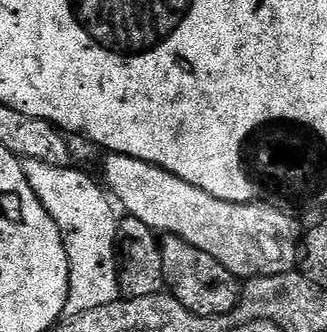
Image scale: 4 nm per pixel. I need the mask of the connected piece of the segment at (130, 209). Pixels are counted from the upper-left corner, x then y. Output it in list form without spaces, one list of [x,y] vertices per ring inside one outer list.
[[[108,154],[105,159],[102,182],[107,193],[124,205],[127,217],[142,220],[157,235],[173,234],[194,244],[241,280],[290,274],[297,269],[302,258],[302,229],[286,211],[263,206],[260,200],[246,204],[218,200],[202,188],[130,156]]]

